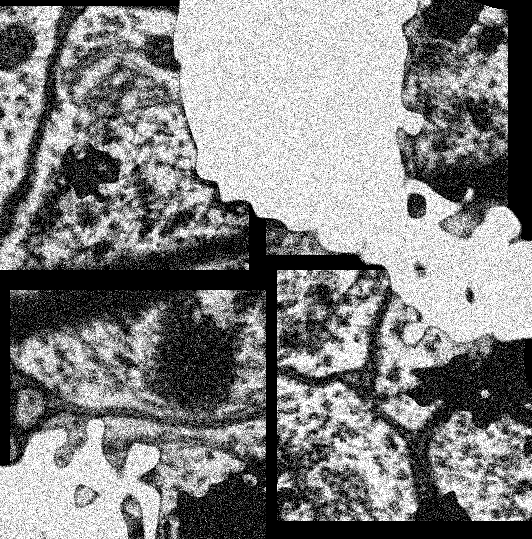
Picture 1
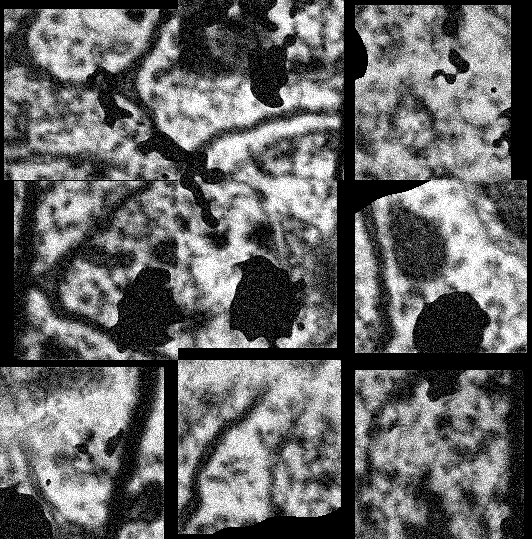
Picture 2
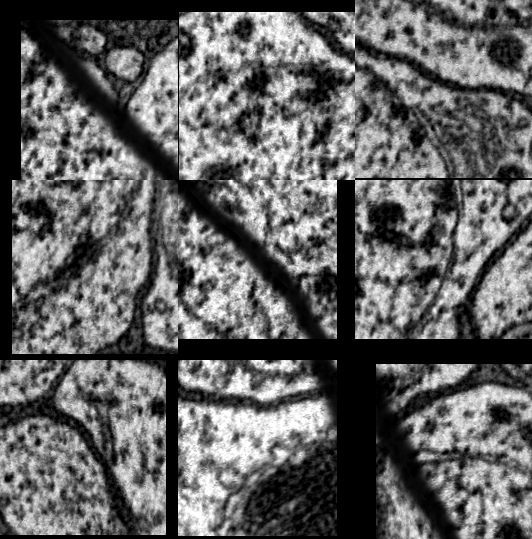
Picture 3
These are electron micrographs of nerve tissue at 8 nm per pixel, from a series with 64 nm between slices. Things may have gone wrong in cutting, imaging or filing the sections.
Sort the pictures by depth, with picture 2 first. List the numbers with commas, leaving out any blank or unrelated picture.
2, 3, 1

